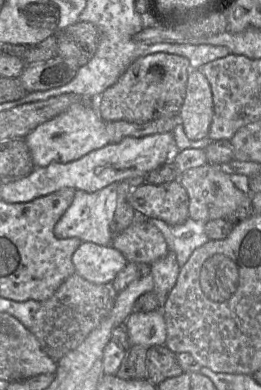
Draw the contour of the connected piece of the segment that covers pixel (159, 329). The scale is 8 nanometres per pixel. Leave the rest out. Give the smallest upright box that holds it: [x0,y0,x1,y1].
[126,309,167,348]

